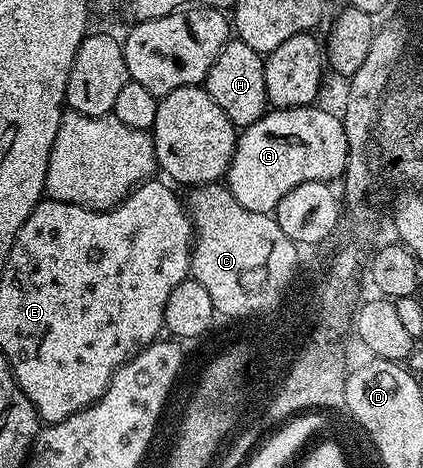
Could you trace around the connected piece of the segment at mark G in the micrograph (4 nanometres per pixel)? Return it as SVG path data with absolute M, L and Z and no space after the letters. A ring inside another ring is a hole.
M319 106L271 109L238 132L225 186L245 209L270 215L289 189L297 189L302 183L330 184L331 179L342 176L347 168L343 120L336 112L334 115Z

